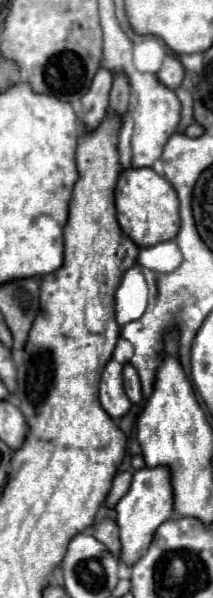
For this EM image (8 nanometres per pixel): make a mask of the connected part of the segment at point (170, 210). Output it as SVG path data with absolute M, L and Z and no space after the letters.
M130 167L120 171L116 183L116 211L122 231L138 247L152 247L160 241L174 239L176 231L180 229L176 189L150 167L142 167L142 169Z

